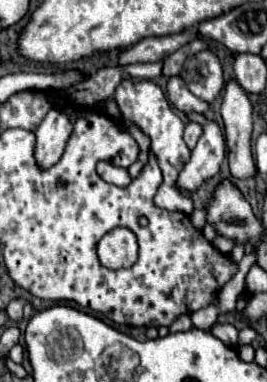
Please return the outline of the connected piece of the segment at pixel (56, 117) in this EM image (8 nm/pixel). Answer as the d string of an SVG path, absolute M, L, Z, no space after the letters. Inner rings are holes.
M50 110L36 130L34 156L40 168L50 168L56 164L64 152L70 138L72 122L68 120L68 110Z

